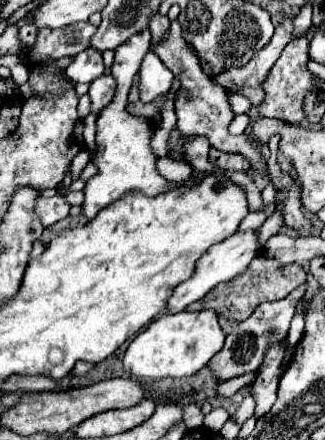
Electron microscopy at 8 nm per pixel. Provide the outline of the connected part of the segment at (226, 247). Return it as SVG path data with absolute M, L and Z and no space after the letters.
M246 230L246 232L236 232L230 238L222 240L220 244L214 244L204 256L202 260L198 260L194 278L182 282L180 286L176 286L174 294L168 300L168 312L182 312L188 304L198 302L206 292L210 292L214 286L218 286L220 282L228 282L230 278L244 274L246 268L250 266L252 258L258 256L262 250L262 244L258 240L258 230Z

